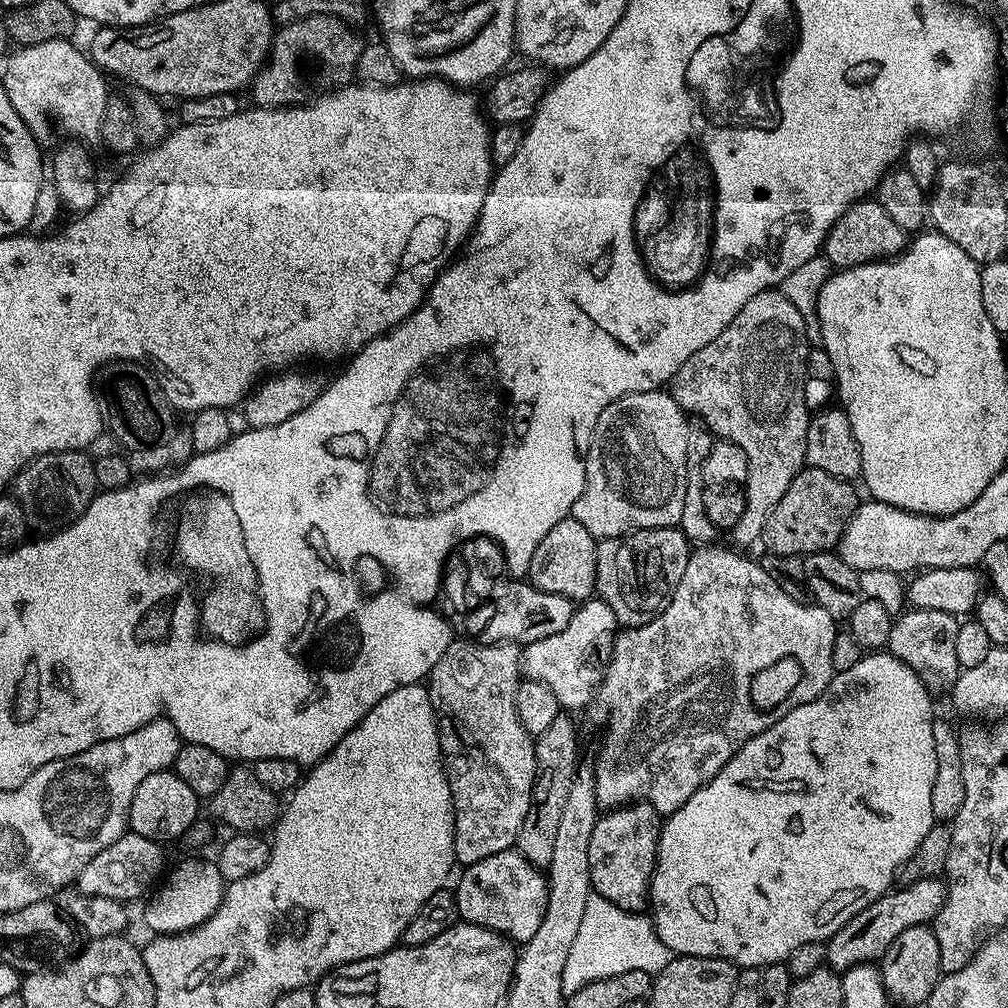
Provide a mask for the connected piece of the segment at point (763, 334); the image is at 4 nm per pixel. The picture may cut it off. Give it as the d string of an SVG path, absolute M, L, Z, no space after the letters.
M783 291L760 292L738 310L734 322L730 322L710 346L702 346L698 354L684 363L670 388L678 406L693 417L701 416L713 437L742 446L748 459L747 491L768 492L768 508L782 502L782 494L790 490L790 482L794 482L806 464L804 455L810 409L804 397L804 380L808 376L809 347L806 322L802 314L798 314L798 306L794 306Z

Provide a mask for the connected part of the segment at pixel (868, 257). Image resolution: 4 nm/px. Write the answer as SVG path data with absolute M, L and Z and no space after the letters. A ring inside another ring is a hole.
M875 198L857 200L851 204L838 222L828 232L824 240L822 255L832 264L833 269L853 268L859 264L868 264L872 260L886 260L900 255L910 243L909 233L903 232L882 210L880 201Z

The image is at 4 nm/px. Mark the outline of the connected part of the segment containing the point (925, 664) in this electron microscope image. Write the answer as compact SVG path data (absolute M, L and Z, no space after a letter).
M912 608L895 617L892 629L888 635L887 651L898 657L926 686L933 697L947 697L956 684L962 671L958 662L958 630L960 624L957 617L942 610L922 610Z

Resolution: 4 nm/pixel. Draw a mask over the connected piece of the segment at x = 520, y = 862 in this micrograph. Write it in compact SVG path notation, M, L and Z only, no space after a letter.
M518 850L490 854L482 862L474 862L463 869L460 881L454 885L456 911L465 924L477 924L499 932L517 945L527 944L546 914L548 877Z

